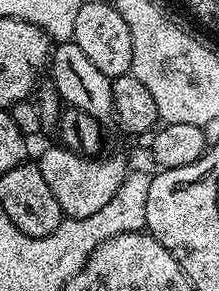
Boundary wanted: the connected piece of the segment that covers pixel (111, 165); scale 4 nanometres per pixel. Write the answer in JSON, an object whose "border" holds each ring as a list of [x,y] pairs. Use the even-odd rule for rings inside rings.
{"border":[[[61,145],[50,147],[36,159],[39,169],[44,173],[44,182],[52,189],[60,205],[63,216],[71,219],[92,217],[92,213],[104,209],[120,189],[128,174],[128,166],[122,159],[107,157],[87,157],[76,151],[67,151]]]}

